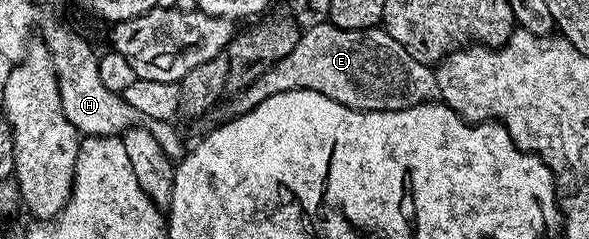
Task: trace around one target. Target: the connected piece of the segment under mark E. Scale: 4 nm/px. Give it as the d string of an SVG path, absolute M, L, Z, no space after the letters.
M329 20L316 24L312 28L302 30L300 40L284 60L280 60L260 80L256 80L251 86L246 86L233 95L230 103L227 101L227 119L238 118L244 112L252 112L256 104L268 100L268 96L276 96L280 92L292 92L293 90L311 90L328 96L328 100L336 100L336 104L344 104L353 110L403 110L412 108L416 104L433 102L438 98L438 85L434 71L429 65L420 60L412 60L408 52L392 36L388 36L385 30L375 28L373 30L341 30L330 23Z

